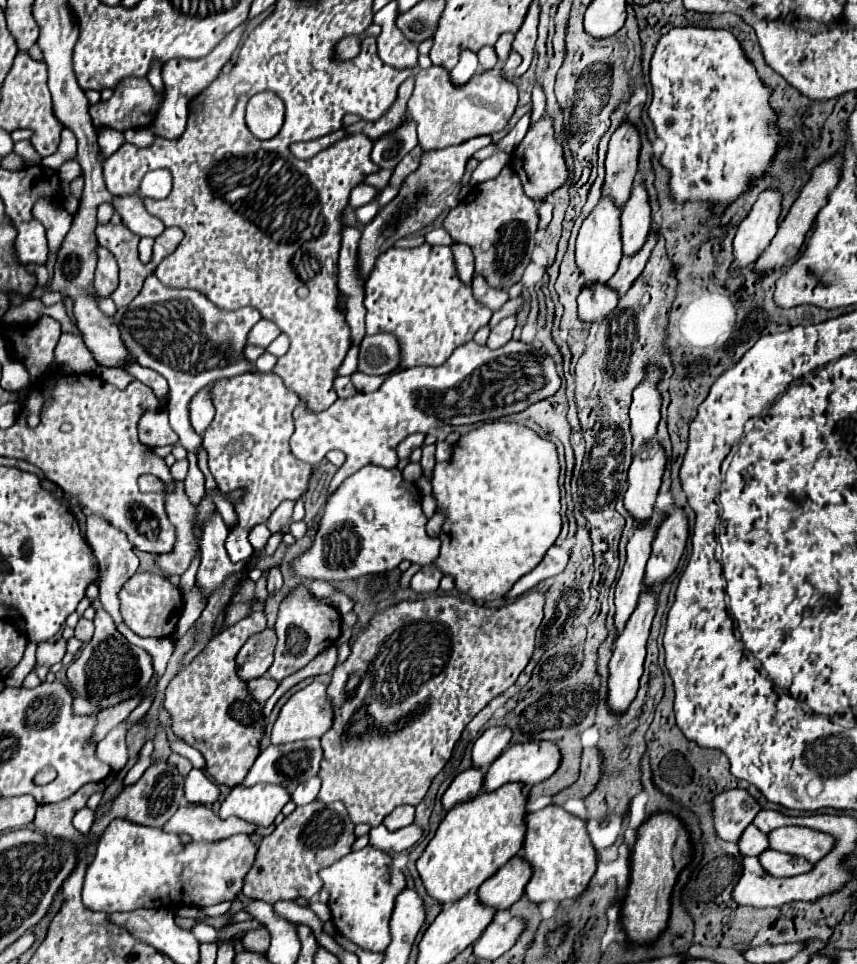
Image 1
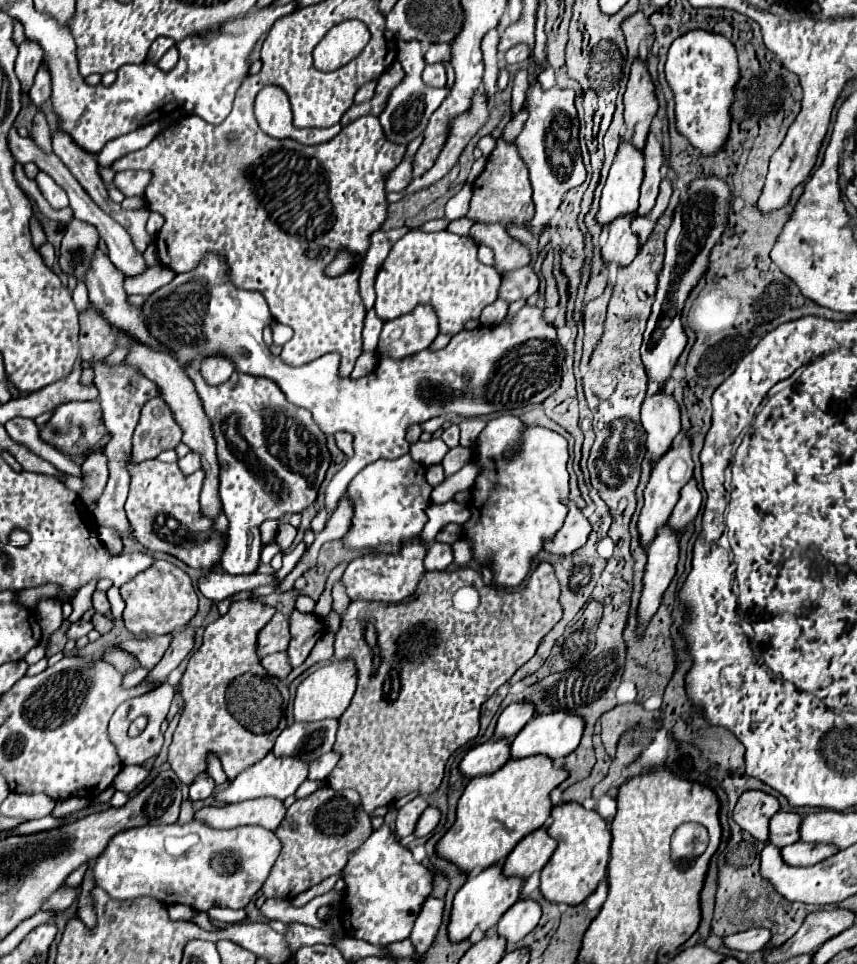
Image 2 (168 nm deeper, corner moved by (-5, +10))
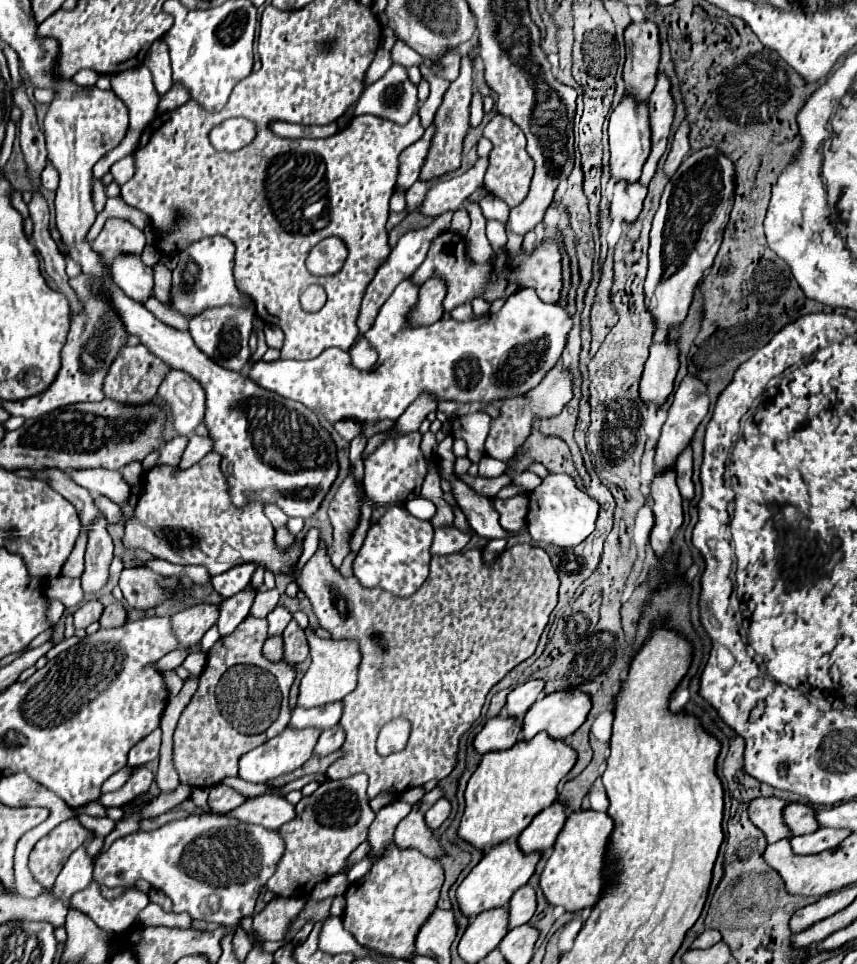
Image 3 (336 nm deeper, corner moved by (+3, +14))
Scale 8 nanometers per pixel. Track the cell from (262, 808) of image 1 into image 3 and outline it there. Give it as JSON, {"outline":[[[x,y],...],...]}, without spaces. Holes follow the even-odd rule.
{"outline":[[[287,726],[281,734],[277,734],[275,738],[267,740],[265,744],[253,748],[251,752],[247,752],[245,756],[241,756],[239,760],[239,778],[247,780],[247,782],[255,782],[255,784],[265,784],[267,780],[273,780],[277,776],[289,774],[295,768],[303,766],[311,756],[313,756],[313,748],[319,740],[321,730],[319,728],[291,728]]]}

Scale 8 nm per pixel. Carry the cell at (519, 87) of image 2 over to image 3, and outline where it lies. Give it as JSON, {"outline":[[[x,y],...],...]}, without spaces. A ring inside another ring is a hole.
{"outline":[[[495,114],[487,122],[483,136],[493,142],[493,150],[489,154],[489,168],[487,168],[487,174],[485,174],[485,188],[493,196],[503,198],[509,206],[521,204],[525,200],[527,192],[529,192],[529,184],[531,184],[531,178],[533,178],[533,160],[525,150],[525,144],[527,144],[525,134],[509,118]]]}

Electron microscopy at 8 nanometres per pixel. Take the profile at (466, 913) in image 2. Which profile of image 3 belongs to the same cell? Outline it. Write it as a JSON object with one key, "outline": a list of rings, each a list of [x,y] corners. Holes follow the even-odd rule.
{"outline":[[[517,840],[501,842],[497,844],[497,848],[491,848],[489,852],[485,852],[483,860],[469,872],[469,876],[457,888],[457,902],[461,906],[461,912],[465,916],[473,916],[473,914],[477,916],[485,910],[505,906],[511,900],[513,892],[529,882],[529,878],[537,868],[539,858],[541,858],[541,852],[533,852],[533,854],[521,852],[521,848],[517,846]]]}

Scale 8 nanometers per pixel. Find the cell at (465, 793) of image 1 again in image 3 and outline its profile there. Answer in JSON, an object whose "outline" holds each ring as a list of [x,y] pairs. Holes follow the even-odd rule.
{"outline":[[[495,716],[487,720],[483,730],[475,736],[473,746],[479,754],[511,748],[519,740],[521,728],[523,728],[523,720],[517,716],[507,716],[507,718]]]}

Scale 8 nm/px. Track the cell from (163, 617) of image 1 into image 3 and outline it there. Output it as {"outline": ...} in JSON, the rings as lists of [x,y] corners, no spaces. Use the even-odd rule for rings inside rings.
{"outline":[[[125,568],[119,578],[125,602],[131,608],[151,608],[165,602],[165,590],[157,584],[159,576],[149,568]]]}

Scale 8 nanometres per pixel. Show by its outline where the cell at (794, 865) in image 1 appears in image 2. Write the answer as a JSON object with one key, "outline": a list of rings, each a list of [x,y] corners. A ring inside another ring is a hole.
{"outline":[[[795,842],[791,846],[781,848],[781,858],[790,866],[812,866],[837,852],[831,844],[801,844]]]}

